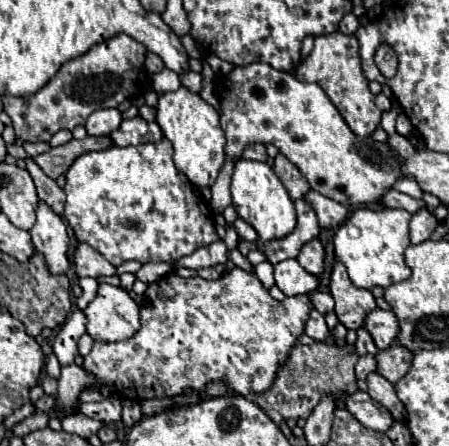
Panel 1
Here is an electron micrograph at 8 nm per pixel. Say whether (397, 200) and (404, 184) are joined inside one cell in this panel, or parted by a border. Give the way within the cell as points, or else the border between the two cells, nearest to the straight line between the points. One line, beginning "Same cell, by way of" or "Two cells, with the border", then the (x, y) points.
Two cells, with the border (391, 189), (396, 189), (398, 192), (410, 195), (412, 198), (415, 199), (422, 199)

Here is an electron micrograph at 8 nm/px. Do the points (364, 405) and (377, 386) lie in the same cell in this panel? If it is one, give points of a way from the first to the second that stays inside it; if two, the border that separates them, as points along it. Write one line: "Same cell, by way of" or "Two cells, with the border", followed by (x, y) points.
Two cells, with the border (367, 392), (376, 402), (378, 402), (380, 406), (383, 406), (383, 409), (388, 410), (388, 412), (392, 415), (392, 418), (395, 421)

